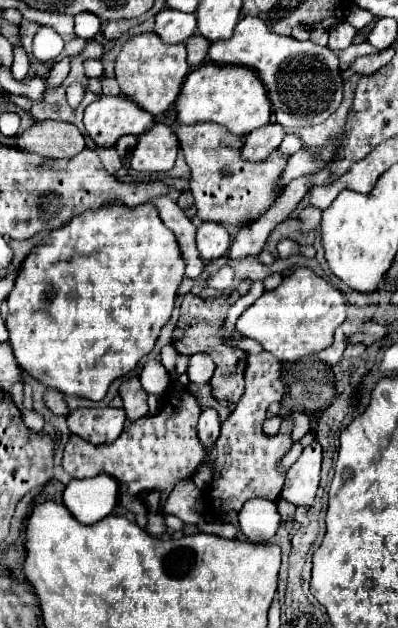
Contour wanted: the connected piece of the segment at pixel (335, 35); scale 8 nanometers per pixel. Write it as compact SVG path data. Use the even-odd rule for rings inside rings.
M342 21L342 23L338 23L336 27L332 27L332 29L330 29L328 47L330 47L332 51L338 51L338 49L346 49L346 47L352 43L354 35L356 35L356 29L354 29L352 25L348 25L346 21Z

